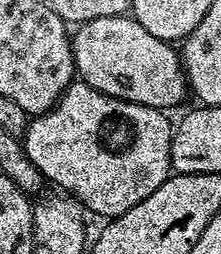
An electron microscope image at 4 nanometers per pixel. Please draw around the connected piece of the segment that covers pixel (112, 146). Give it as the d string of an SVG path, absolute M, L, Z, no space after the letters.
M74 80L46 114L38 114L30 121L23 139L25 155L46 183L54 182L57 188L76 198L90 215L102 214L102 219L112 220L127 212L127 208L135 208L139 200L147 200L159 184L169 179L173 170L171 142L174 128L169 117L166 111L107 96L86 82Z

